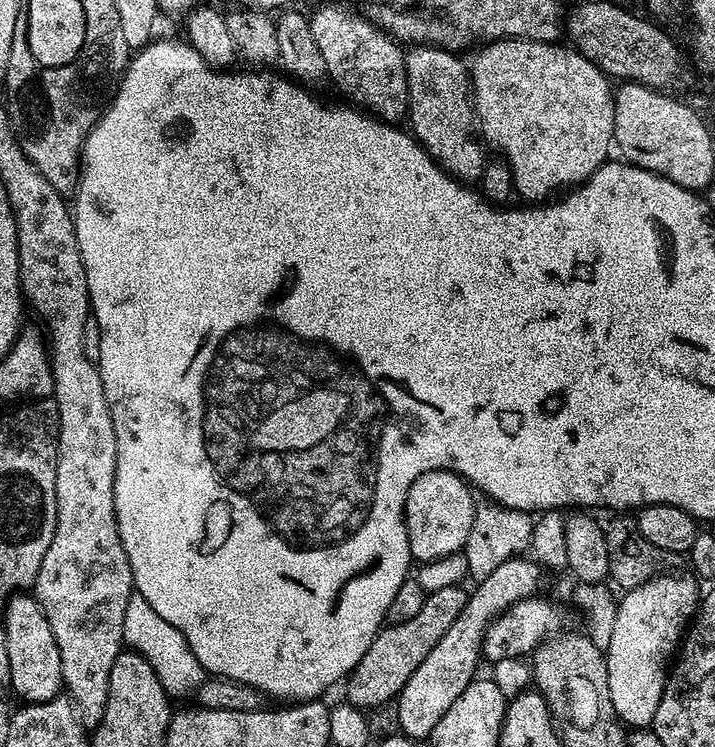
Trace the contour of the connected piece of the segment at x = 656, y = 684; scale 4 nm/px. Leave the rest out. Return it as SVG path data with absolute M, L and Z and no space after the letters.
M668 575L655 576L642 586L627 589L619 597L614 635L606 649L610 702L614 702L620 723L632 730L644 730L651 725L668 680L670 661L681 647L682 637L698 611L697 577Z

